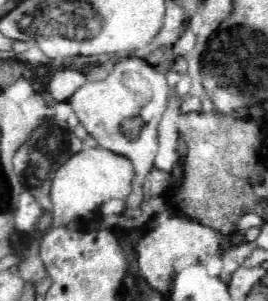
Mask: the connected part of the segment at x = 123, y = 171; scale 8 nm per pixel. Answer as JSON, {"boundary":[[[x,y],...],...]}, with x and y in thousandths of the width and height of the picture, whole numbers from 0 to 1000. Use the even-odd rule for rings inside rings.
{"boundary":[[[306,492],[291,512],[269,512],[201,578],[187,618],[187,664],[201,671],[201,738],[246,751],[284,724],[313,724],[328,704],[373,691],[403,664],[463,664],[485,638],[493,551],[381,492]]]}

